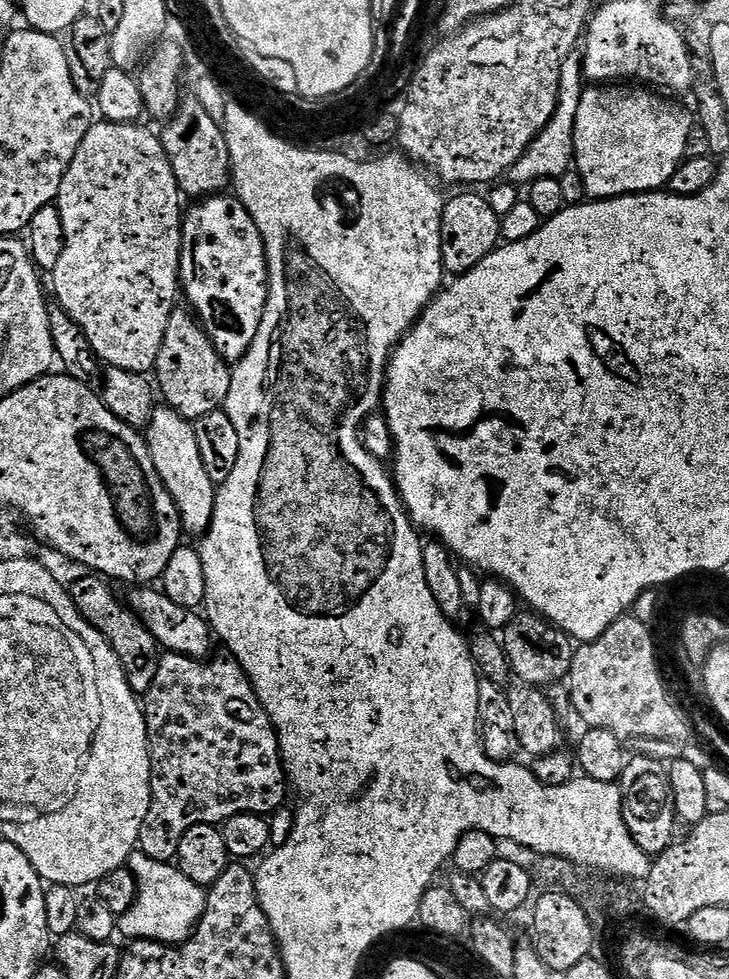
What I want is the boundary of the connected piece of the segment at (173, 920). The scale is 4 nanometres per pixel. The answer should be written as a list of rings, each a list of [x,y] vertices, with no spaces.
[[[141,854],[131,861],[130,871],[135,877],[135,900],[119,917],[119,935],[121,932],[124,936],[132,936],[128,938],[133,941],[150,940],[169,946],[187,940],[204,912],[205,889],[171,863],[149,860]]]

